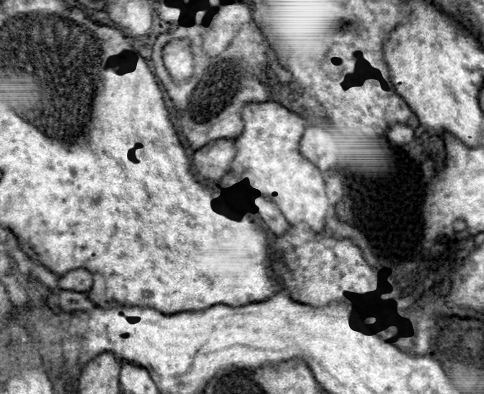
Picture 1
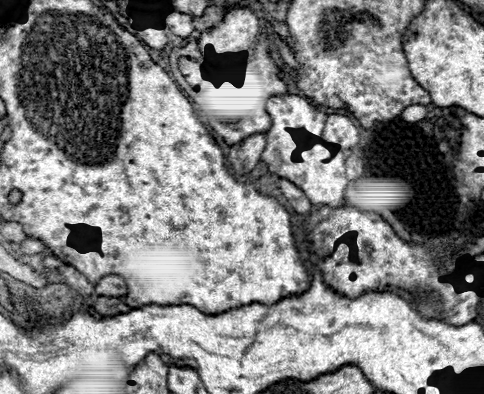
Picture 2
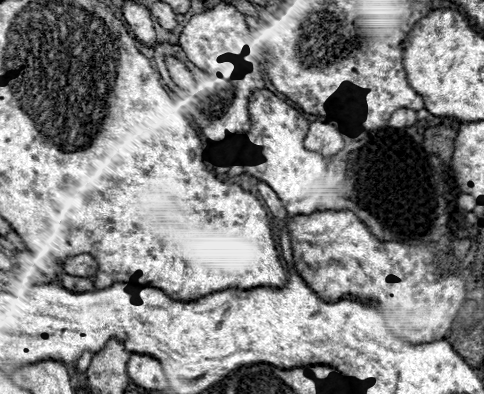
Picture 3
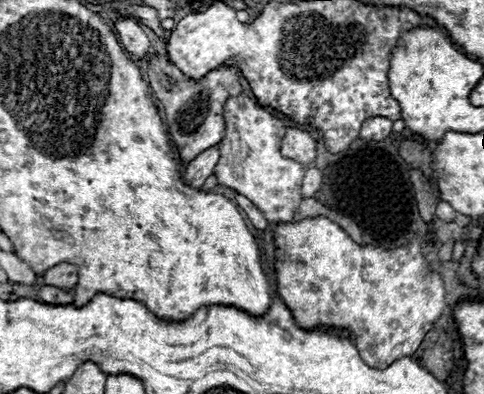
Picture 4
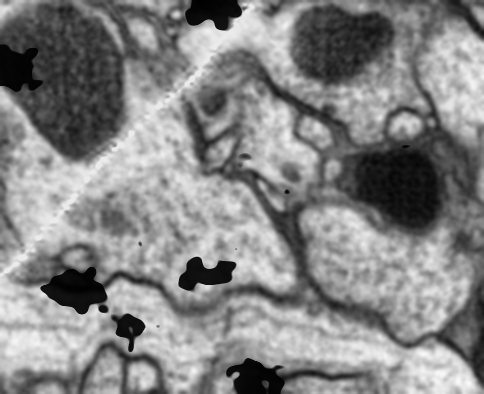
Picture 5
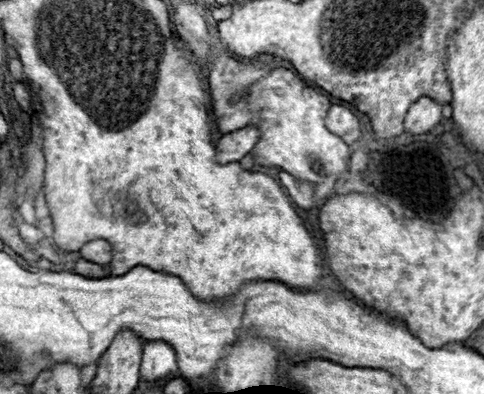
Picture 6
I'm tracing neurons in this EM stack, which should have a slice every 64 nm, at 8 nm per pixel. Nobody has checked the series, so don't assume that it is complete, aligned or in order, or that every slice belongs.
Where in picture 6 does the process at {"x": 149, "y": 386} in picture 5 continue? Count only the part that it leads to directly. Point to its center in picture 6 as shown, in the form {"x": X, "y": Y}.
{"x": 158, "y": 361}

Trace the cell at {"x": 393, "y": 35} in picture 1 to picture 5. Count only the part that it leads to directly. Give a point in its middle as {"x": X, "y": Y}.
{"x": 460, "y": 72}

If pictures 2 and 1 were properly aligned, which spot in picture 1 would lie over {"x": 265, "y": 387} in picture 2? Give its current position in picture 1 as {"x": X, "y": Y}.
{"x": 215, "y": 380}

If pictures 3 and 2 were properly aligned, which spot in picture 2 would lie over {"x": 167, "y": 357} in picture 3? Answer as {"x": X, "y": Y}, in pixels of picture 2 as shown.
{"x": 206, "y": 371}

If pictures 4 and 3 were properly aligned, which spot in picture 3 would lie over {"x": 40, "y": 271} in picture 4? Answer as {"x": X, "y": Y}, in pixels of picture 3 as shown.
{"x": 54, "y": 257}

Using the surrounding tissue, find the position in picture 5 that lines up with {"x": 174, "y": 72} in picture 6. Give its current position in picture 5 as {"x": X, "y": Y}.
{"x": 138, "y": 94}

